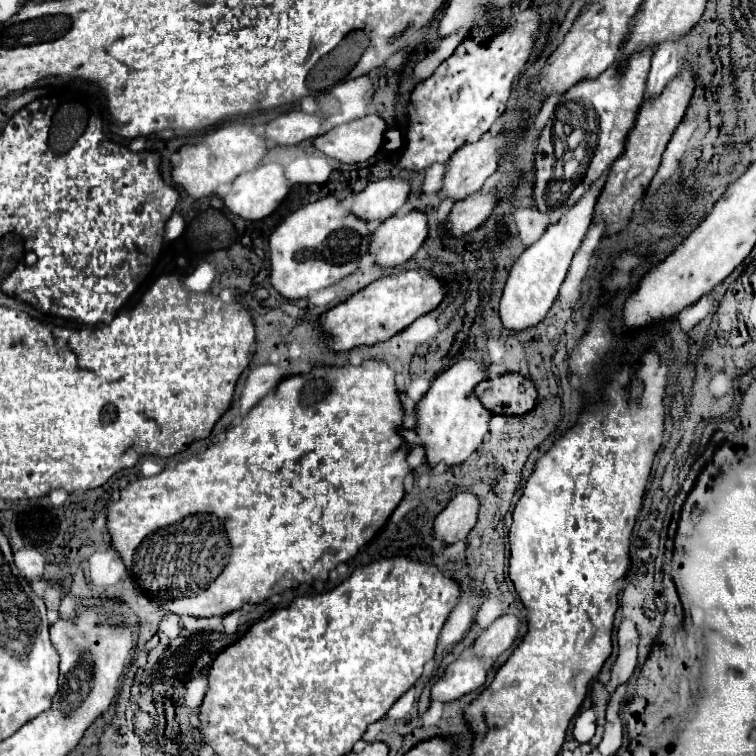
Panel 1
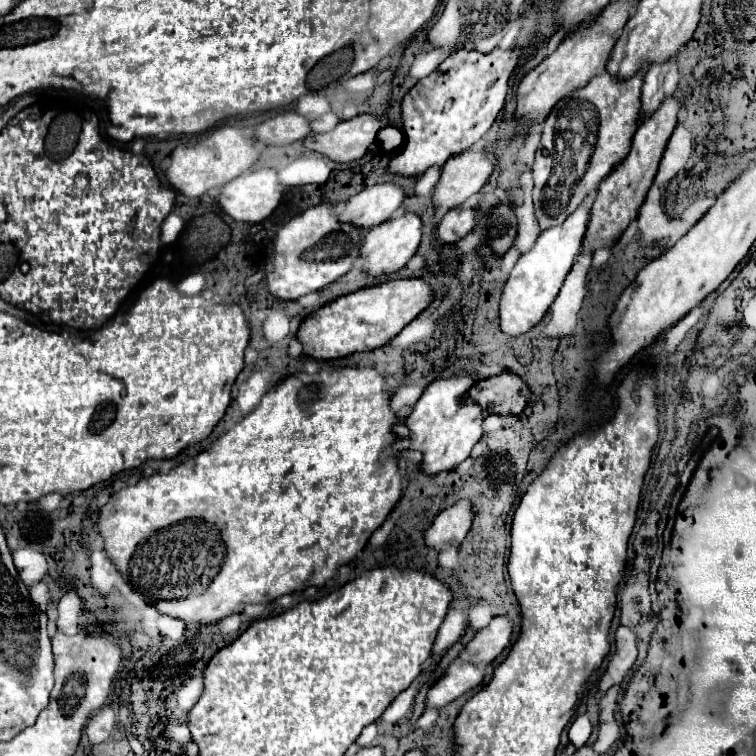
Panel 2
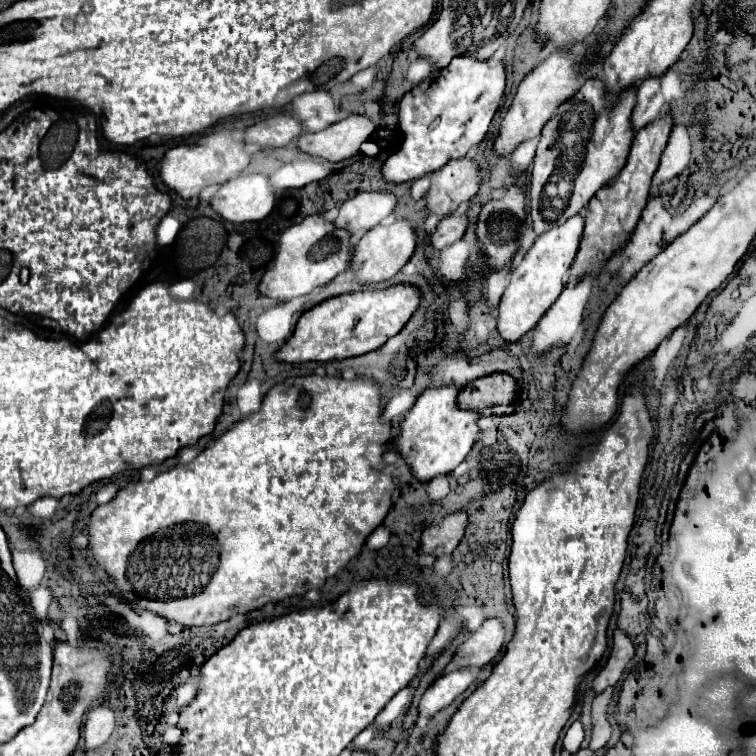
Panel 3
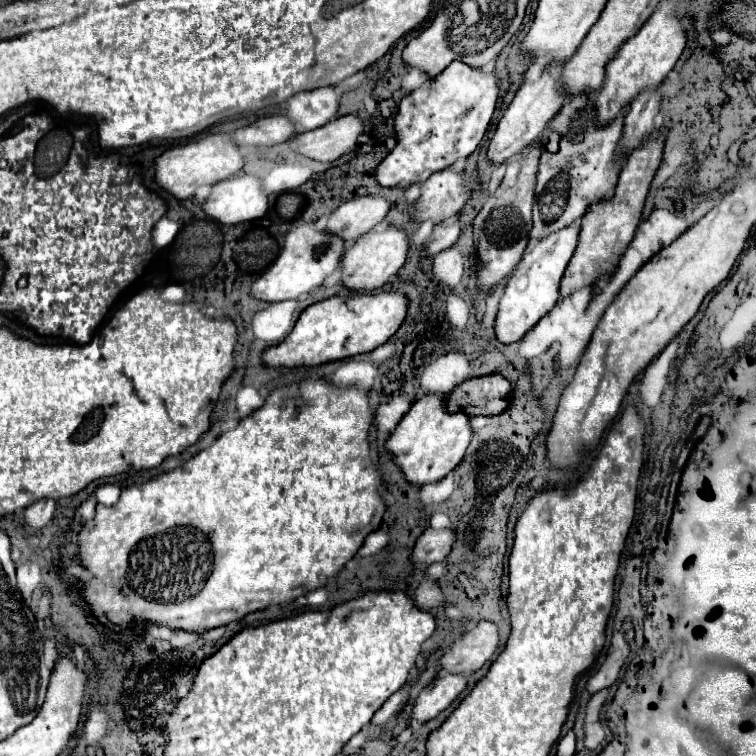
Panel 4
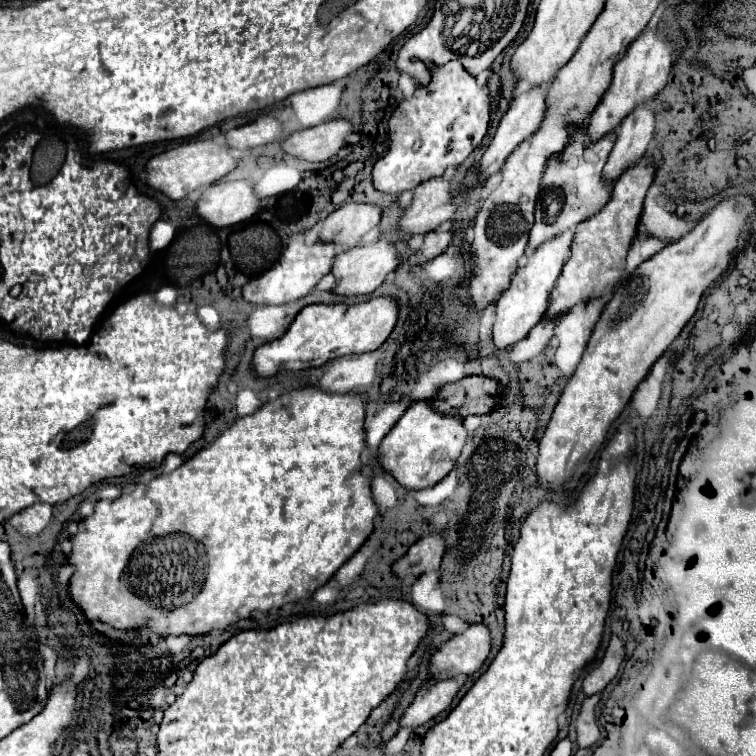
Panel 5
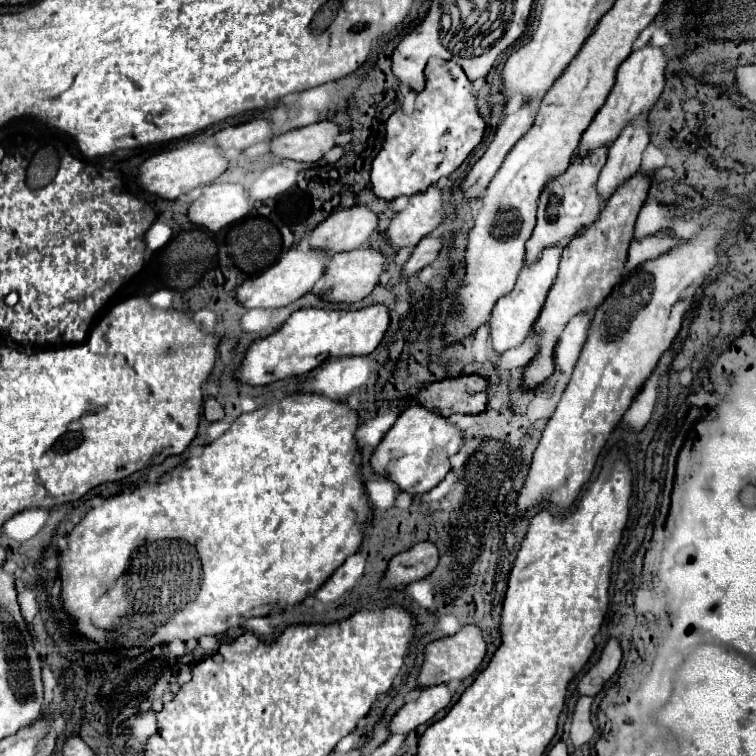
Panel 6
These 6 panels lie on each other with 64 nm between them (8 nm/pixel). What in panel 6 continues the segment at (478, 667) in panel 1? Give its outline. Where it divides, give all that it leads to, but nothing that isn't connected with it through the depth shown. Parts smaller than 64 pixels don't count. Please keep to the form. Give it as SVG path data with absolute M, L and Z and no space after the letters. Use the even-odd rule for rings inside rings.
M438 684L420 690L420 696L412 702L406 702L390 720L390 734L408 734L416 726L434 718L440 710L450 704L452 692L448 684Z

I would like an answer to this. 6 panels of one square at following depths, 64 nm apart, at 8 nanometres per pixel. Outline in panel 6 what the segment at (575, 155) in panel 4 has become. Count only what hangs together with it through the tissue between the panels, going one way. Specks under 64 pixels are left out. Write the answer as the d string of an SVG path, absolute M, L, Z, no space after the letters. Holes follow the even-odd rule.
M598 148L584 158L580 158L576 154L572 158L570 168L560 178L552 180L544 188L544 192L540 196L540 204L538 204L536 228L534 228L532 238L526 242L526 262L528 264L534 264L540 258L540 252L544 248L550 248L556 244L568 244L576 234L580 234L582 228L586 228L588 224L592 224L596 220L596 216L600 214L600 208L602 208L602 202L596 194L596 180L606 162L606 154L608 154L608 148Z

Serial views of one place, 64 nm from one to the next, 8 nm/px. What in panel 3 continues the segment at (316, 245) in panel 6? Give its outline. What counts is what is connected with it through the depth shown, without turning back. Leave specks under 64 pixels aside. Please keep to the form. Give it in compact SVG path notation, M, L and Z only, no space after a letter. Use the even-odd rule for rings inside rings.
M360 192L352 200L346 200L340 206L336 216L336 228L352 232L354 238L360 238L364 232L380 224L396 206L396 196L392 192Z

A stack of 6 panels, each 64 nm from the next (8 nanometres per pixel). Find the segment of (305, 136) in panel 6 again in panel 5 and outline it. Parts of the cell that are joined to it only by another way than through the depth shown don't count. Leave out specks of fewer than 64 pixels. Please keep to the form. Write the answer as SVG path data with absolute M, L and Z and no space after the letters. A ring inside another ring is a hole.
M330 120L320 126L304 128L290 134L282 140L282 150L308 162L324 162L346 146L344 138L350 132L352 126L348 120Z

